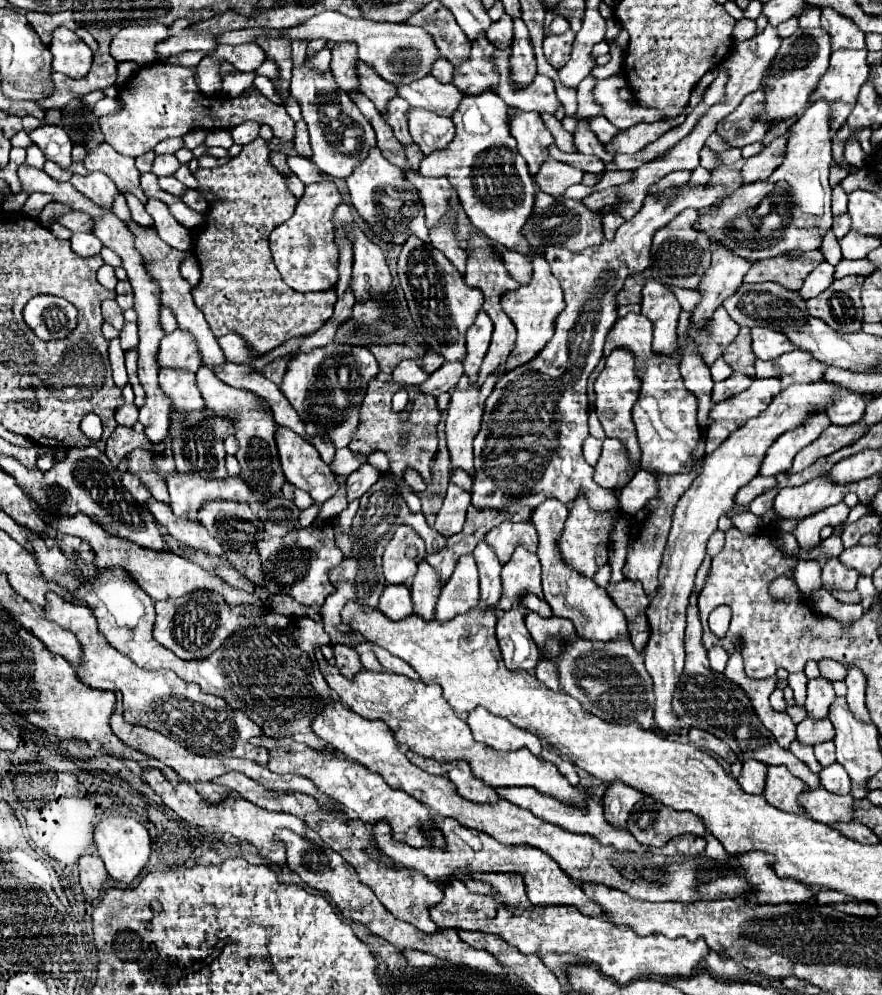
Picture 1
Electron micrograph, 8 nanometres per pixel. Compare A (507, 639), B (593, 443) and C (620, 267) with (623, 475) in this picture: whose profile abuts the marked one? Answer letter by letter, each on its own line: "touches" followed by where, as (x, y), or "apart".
A: apart
B: touches (600, 454)
C: touches (598, 483)

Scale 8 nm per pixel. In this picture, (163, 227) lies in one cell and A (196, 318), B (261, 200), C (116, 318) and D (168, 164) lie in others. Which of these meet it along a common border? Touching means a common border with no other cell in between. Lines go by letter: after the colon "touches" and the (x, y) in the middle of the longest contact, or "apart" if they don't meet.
A: touches (168, 244)
B: touches (194, 240)
C: apart
D: apart

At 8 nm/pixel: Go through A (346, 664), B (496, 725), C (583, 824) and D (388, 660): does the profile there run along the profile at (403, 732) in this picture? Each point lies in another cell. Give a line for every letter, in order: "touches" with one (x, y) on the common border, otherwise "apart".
A: touches (342, 674)
B: touches (496, 748)
C: touches (547, 794)
D: touches (401, 674)

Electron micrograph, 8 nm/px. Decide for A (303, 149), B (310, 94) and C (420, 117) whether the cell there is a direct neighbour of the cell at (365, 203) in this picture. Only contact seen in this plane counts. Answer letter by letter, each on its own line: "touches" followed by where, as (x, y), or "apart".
A: apart
B: touches (360, 160)
C: apart

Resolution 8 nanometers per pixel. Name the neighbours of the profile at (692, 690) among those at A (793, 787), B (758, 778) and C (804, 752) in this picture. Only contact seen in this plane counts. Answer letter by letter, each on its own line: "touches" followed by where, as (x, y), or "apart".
A: touches (791, 773)
B: touches (756, 760)
C: touches (802, 761)

